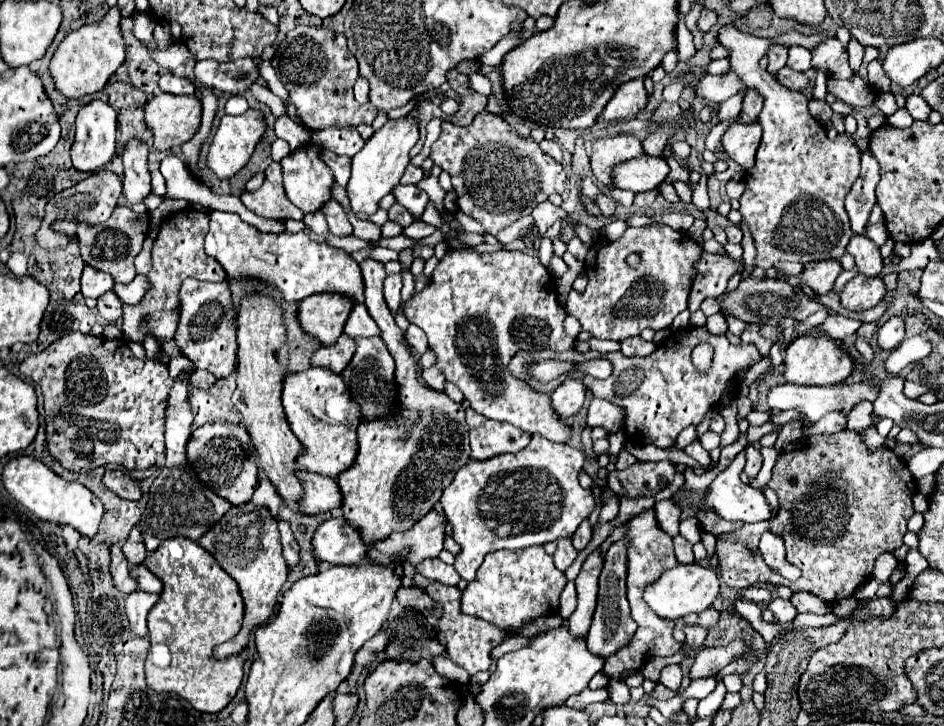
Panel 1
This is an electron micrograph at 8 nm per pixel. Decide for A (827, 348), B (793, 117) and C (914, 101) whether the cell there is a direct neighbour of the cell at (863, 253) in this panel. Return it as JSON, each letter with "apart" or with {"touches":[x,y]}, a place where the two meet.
{"A":"apart","B":{"touches":[848,243]},"C":"apart"}

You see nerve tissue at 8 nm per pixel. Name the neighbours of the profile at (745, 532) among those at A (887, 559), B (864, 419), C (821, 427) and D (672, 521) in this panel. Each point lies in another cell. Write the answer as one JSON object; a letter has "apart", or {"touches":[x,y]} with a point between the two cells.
{"A":{"touches":[876,560]},"B":{"touches":[852,430]},"C":{"touches":[828,435]},"D":"apart"}

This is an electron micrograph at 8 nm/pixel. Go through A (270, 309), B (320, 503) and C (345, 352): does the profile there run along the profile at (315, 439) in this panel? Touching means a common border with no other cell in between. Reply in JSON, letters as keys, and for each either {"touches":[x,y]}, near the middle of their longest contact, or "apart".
{"A":{"touches":[288,422]},"B":{"touches":[317,473]},"C":{"touches":[325,368]}}

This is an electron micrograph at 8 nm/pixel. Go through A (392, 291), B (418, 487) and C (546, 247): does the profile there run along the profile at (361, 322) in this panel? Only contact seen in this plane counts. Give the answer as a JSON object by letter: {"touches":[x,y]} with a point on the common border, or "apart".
{"A":"apart","B":{"touches":[372,318]},"C":"apart"}

